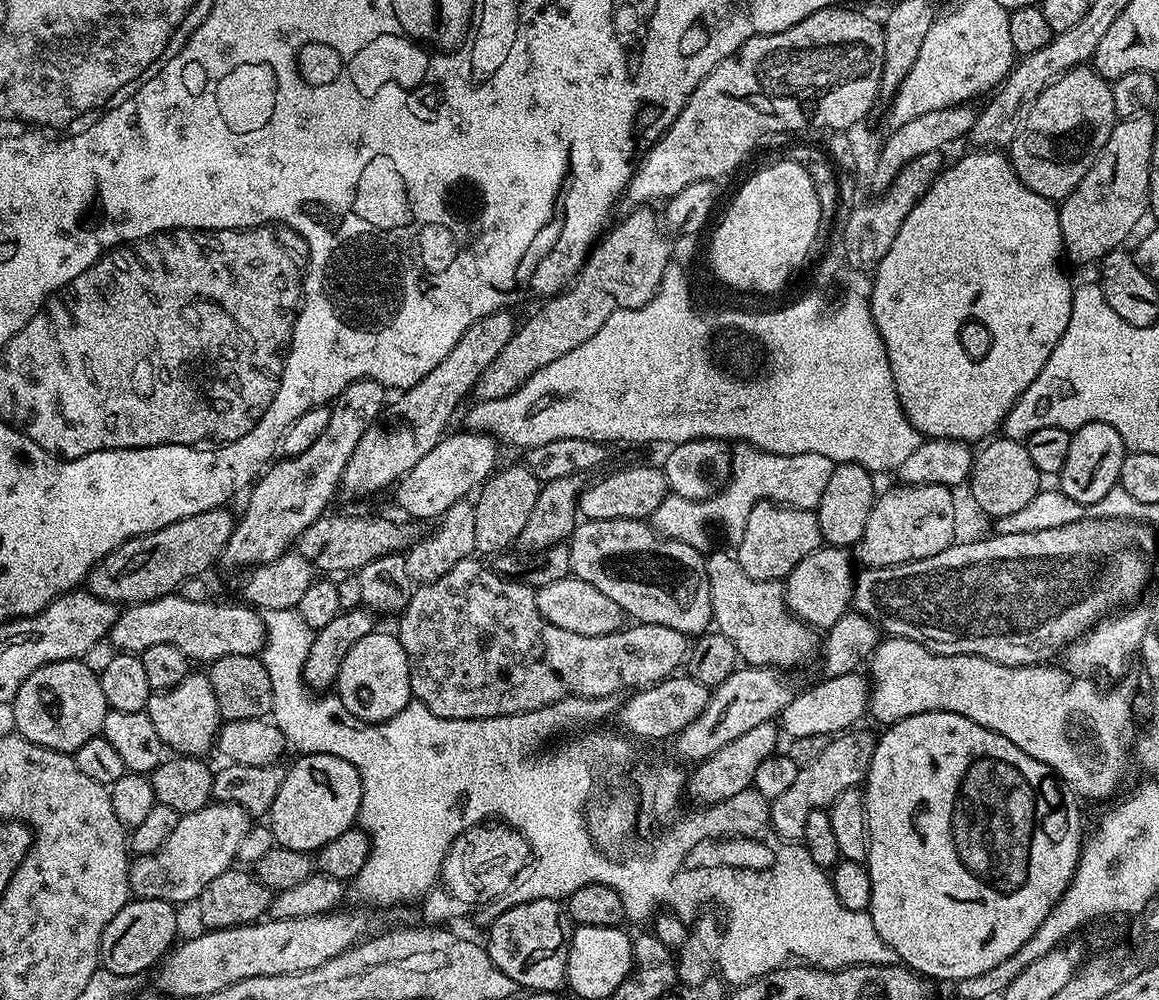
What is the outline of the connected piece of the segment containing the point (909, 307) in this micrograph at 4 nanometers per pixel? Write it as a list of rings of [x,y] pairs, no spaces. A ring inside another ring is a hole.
[[[971,150],[971,151],[972,151],[972,152],[968,152],[968,153],[966,153],[966,154],[965,154],[965,156],[964,156],[964,157],[962,157],[962,158],[961,158],[961,160],[960,160],[960,161],[958,161],[958,162],[957,162],[957,164],[952,164],[952,165],[950,165],[950,166],[949,166],[949,168],[948,168],[948,165],[947,165],[947,167],[945,167],[945,168],[944,168],[944,169],[943,169],[943,171],[941,171],[941,173],[940,173],[940,175],[939,175],[939,176],[937,176],[937,177],[936,177],[936,181],[935,181],[935,182],[934,182],[934,183],[933,183],[933,184],[931,184],[931,186],[930,186],[930,187],[929,187],[929,188],[928,188],[928,189],[927,189],[927,190],[926,190],[926,194],[925,194],[925,195],[924,195],[924,197],[923,197],[923,198],[922,198],[922,199],[920,199],[920,201],[919,201],[919,202],[917,202],[917,203],[916,203],[916,205],[915,205],[915,206],[914,206],[914,210],[910,210],[910,214],[906,214],[906,222],[902,222],[902,230],[898,230],[898,238],[894,238],[894,242],[893,242],[893,244],[891,244],[891,246],[890,246],[890,250],[886,250],[886,258],[882,258],[882,262],[878,262],[878,266],[877,266],[877,267],[876,267],[876,268],[875,268],[875,270],[874,270],[874,275],[873,275],[873,276],[876,276],[876,277],[874,277],[874,278],[873,278],[873,280],[872,280],[872,292],[871,292],[871,291],[870,291],[870,307],[871,307],[871,310],[872,310],[872,317],[873,317],[873,318],[874,318],[874,322],[875,322],[875,323],[876,323],[876,325],[877,325],[877,326],[878,326],[878,330],[879,330],[879,331],[880,331],[880,337],[882,337],[882,339],[884,339],[884,345],[885,345],[885,346],[886,346],[886,354],[887,354],[887,355],[888,355],[888,361],[889,361],[889,362],[890,362],[890,370],[891,370],[891,371],[892,371],[892,373],[893,373],[893,374],[894,374],[894,386],[895,386],[895,387],[896,387],[896,397],[897,397],[897,398],[898,398],[898,399],[900,399],[900,405],[901,405],[901,406],[902,406],[902,410],[903,410],[903,411],[904,411],[904,413],[905,413],[905,414],[906,414],[906,418],[907,418],[907,419],[908,419],[908,421],[909,421],[909,422],[911,422],[911,424],[912,424],[912,425],[914,425],[914,427],[915,427],[915,428],[917,428],[917,430],[918,430],[918,431],[919,431],[919,432],[920,432],[920,434],[921,434],[921,437],[924,437],[924,438],[931,438],[931,439],[934,439],[934,440],[962,440],[962,441],[965,441],[965,442],[973,442],[973,441],[972,441],[972,440],[980,440],[980,441],[979,441],[979,442],[984,442],[984,441],[987,441],[987,440],[988,440],[988,439],[989,439],[989,437],[991,437],[991,436],[992,436],[992,435],[993,435],[993,434],[996,434],[996,433],[999,433],[999,432],[1000,432],[1000,431],[1001,431],[1001,428],[1002,428],[1002,425],[1003,425],[1003,423],[1004,423],[1004,420],[1005,420],[1005,419],[1006,419],[1006,417],[1007,417],[1007,416],[1008,416],[1008,411],[1010,411],[1010,410],[1011,410],[1011,408],[1012,408],[1012,407],[1013,407],[1013,406],[1014,406],[1014,405],[1015,405],[1015,404],[1016,404],[1016,400],[1017,400],[1017,398],[1018,398],[1018,397],[1019,397],[1019,396],[1020,396],[1020,395],[1022,395],[1022,394],[1023,394],[1023,393],[1024,393],[1024,392],[1025,392],[1025,390],[1027,390],[1027,388],[1028,388],[1028,387],[1029,387],[1029,386],[1030,386],[1030,382],[1034,382],[1034,378],[1038,378],[1038,374],[1039,374],[1039,373],[1040,373],[1040,371],[1041,371],[1041,370],[1042,370],[1042,366],[1046,366],[1046,358],[1050,358],[1050,354],[1054,354],[1054,346],[1058,346],[1058,342],[1059,342],[1059,341],[1060,341],[1060,339],[1061,339],[1061,338],[1062,338],[1062,334],[1066,334],[1066,322],[1070,322],[1070,306],[1071,306],[1071,305],[1072,305],[1072,289],[1073,289],[1073,287],[1074,287],[1074,284],[1073,284],[1073,281],[1071,281],[1071,282],[1070,282],[1070,281],[1068,281],[1068,276],[1067,276],[1067,274],[1066,274],[1066,273],[1064,273],[1064,272],[1063,272],[1063,270],[1062,270],[1062,269],[1060,269],[1060,256],[1061,256],[1061,260],[1062,260],[1062,253],[1063,253],[1063,252],[1064,252],[1064,235],[1063,235],[1063,234],[1062,234],[1062,230],[1061,230],[1061,229],[1060,229],[1060,214],[1059,214],[1059,211],[1058,211],[1058,208],[1057,208],[1057,205],[1056,205],[1056,204],[1055,204],[1055,203],[1053,203],[1053,201],[1050,201],[1050,200],[1047,200],[1047,199],[1046,199],[1046,198],[1042,198],[1042,197],[1041,197],[1041,196],[1039,196],[1039,195],[1038,195],[1038,194],[1034,194],[1034,190],[1030,190],[1030,189],[1029,189],[1029,188],[1028,188],[1028,187],[1027,187],[1027,186],[1025,186],[1025,184],[1024,184],[1024,183],[1023,183],[1023,182],[1021,182],[1021,181],[1020,181],[1020,179],[1019,179],[1019,178],[1018,178],[1018,174],[1017,174],[1017,173],[1016,173],[1016,171],[1015,171],[1015,170],[1013,170],[1013,168],[1012,168],[1012,161],[1011,161],[1011,159],[1009,159],[1009,157],[1008,157],[1008,156],[1007,156],[1007,155],[1005,155],[1005,153],[1004,153],[1004,152],[1003,152],[1003,151],[1000,151],[1000,150]]]

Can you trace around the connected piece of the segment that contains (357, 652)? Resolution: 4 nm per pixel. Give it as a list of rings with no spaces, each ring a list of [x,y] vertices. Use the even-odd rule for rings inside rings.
[[[373,630],[354,646],[342,658],[342,666],[338,670],[338,678],[334,685],[335,695],[340,697],[342,706],[350,710],[359,720],[367,724],[383,724],[385,720],[394,718],[413,699],[410,686],[410,670],[408,655],[400,645],[399,635]]]

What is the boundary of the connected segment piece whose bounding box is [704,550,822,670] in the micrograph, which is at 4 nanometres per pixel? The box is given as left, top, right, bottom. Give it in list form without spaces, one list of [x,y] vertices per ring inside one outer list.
[[[713,551],[704,561],[710,582],[710,602],[715,627],[734,642],[737,657],[754,668],[793,670],[817,663],[822,652],[822,636],[788,609],[784,589],[774,580],[752,580],[742,570],[735,555]]]

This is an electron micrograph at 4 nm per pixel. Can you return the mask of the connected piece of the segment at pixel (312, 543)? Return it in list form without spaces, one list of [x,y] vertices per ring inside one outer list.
[[[325,514],[319,516],[310,526],[306,526],[306,530],[302,530],[302,534],[296,539],[294,545],[295,551],[299,552],[302,558],[306,558],[312,563],[313,569],[322,571],[324,574],[332,574],[328,572],[336,572],[335,574],[352,574],[362,566],[366,566],[366,562],[374,562],[374,558],[380,558],[391,552],[403,553],[410,548],[412,544],[419,539],[420,530],[415,523],[406,521],[402,524],[395,524],[392,520],[383,520],[380,516],[332,516],[333,514]]]

